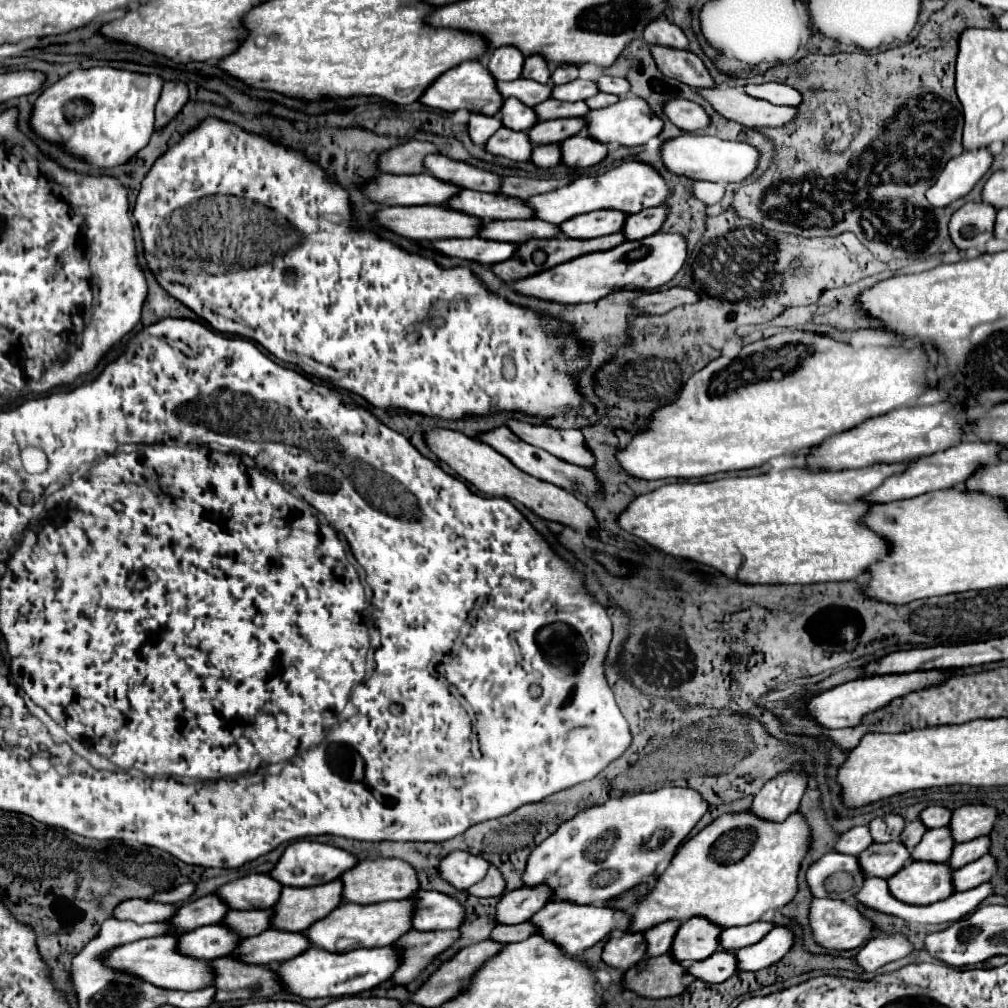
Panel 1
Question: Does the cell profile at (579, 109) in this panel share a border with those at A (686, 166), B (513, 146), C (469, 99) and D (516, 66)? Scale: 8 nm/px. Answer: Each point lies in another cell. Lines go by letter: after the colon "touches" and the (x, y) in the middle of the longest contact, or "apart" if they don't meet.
A: apart
B: apart
C: apart
D: apart

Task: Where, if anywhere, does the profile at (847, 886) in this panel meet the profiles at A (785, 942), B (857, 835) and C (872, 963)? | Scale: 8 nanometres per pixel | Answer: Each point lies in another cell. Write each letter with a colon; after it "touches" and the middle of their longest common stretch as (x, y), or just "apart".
A: apart
B: touches (844, 853)
C: apart

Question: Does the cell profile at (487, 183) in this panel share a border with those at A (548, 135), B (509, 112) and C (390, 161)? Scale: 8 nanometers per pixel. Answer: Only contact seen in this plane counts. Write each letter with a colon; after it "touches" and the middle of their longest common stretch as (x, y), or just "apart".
A: apart
B: apart
C: touches (424, 158)

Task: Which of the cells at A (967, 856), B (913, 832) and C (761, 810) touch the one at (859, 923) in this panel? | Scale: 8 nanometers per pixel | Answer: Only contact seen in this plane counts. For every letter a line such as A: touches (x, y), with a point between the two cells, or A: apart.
A: apart
B: apart
C: apart

